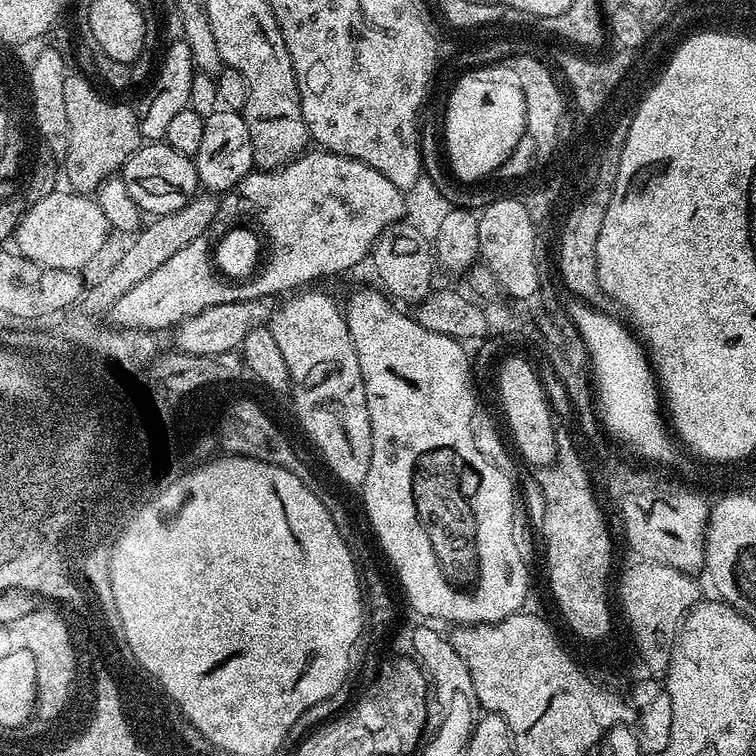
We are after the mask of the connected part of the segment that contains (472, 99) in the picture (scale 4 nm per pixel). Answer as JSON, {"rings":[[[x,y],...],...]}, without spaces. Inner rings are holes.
{"rings":[[[462,80],[454,84],[452,97],[448,100],[448,117],[444,120],[444,140],[448,143],[448,160],[456,179],[465,182],[484,180],[491,177],[495,168],[500,168],[512,156],[512,151],[525,139],[528,124],[526,100],[522,94],[514,94],[514,89],[494,86],[492,82]]]}

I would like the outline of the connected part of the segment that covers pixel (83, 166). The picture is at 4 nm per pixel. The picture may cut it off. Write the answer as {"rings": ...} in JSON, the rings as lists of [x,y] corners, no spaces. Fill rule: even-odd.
{"rings":[[[95,87],[91,90],[86,90],[86,96],[80,96],[80,98],[72,98],[72,149],[71,156],[76,154],[76,180],[71,184],[71,187],[75,189],[77,193],[92,194],[97,191],[105,180],[115,177],[117,173],[123,169],[124,163],[132,157],[137,150],[142,147],[142,137],[140,135],[140,116],[128,104],[115,104],[112,100],[107,100],[104,96],[99,96],[99,91]]]}

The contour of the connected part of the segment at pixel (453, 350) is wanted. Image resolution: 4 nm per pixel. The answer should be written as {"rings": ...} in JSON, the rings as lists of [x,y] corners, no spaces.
{"rings":[[[364,288],[356,292],[348,300],[348,308],[343,309],[345,320],[348,322],[350,338],[354,342],[354,350],[358,354],[358,366],[362,370],[364,389],[366,390],[366,410],[370,418],[370,430],[372,431],[372,453],[370,454],[370,470],[366,470],[366,478],[362,485],[364,491],[364,512],[384,547],[390,563],[396,567],[396,576],[404,587],[404,596],[408,604],[417,612],[417,617],[433,616],[436,620],[453,620],[456,626],[465,624],[497,624],[499,620],[505,620],[507,616],[515,616],[517,612],[525,607],[524,599],[528,596],[528,568],[524,565],[524,556],[520,553],[520,544],[516,541],[515,524],[520,520],[520,504],[516,501],[518,494],[517,486],[508,485],[508,480],[496,470],[480,468],[478,472],[470,474],[466,468],[454,468],[454,480],[452,488],[448,492],[442,492],[440,484],[440,472],[438,470],[438,458],[450,458],[452,454],[460,454],[454,458],[464,458],[472,452],[468,446],[472,446],[469,440],[469,413],[472,412],[473,399],[478,395],[477,389],[472,389],[472,372],[468,369],[468,356],[464,353],[465,345],[459,339],[453,339],[442,333],[432,332],[428,326],[403,316],[396,308],[391,308],[389,297],[383,291],[375,292],[372,288]]]}

